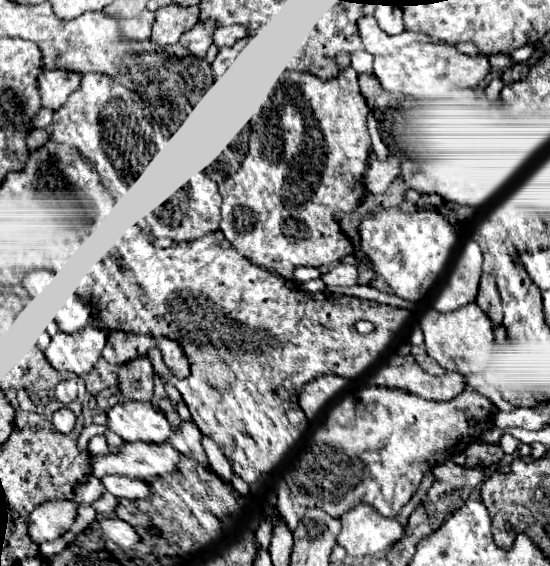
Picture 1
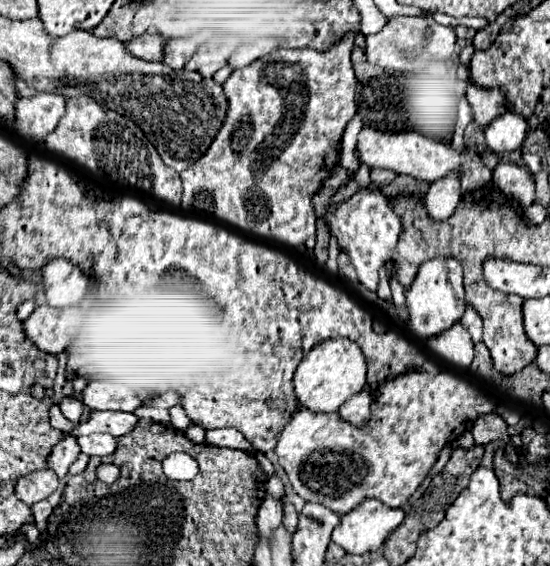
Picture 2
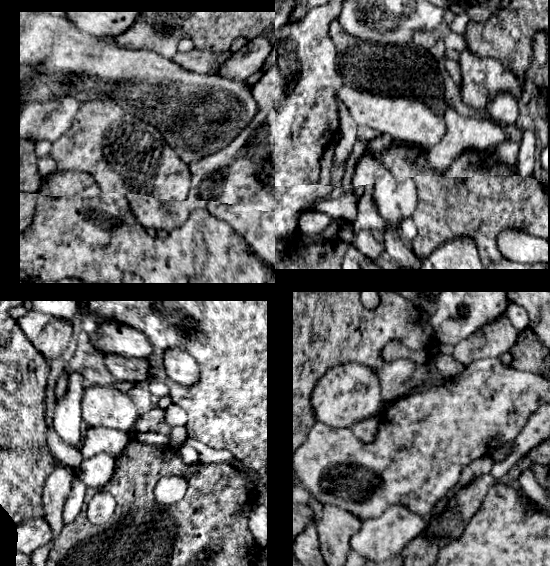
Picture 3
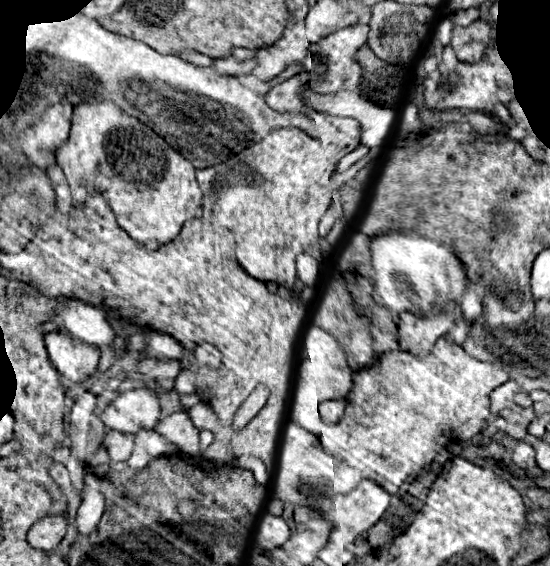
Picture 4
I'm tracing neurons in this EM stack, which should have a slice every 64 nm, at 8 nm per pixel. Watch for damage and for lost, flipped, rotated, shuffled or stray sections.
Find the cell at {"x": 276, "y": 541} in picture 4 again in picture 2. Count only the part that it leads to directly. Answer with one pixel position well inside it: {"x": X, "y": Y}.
{"x": 272, "y": 509}

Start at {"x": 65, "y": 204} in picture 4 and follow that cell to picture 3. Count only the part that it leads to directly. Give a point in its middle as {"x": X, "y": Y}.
{"x": 46, "y": 166}

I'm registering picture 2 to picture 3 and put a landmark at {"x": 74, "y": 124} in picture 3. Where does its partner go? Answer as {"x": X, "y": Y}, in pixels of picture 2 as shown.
{"x": 61, "y": 128}

